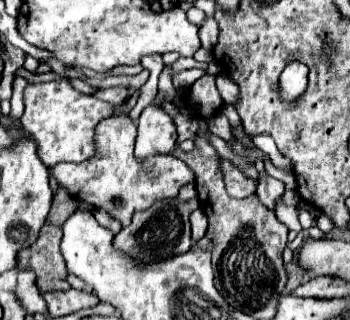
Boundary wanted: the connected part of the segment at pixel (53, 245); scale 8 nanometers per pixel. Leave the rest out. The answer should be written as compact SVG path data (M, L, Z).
M46 224L40 230L40 238L36 240L36 244L20 252L18 268L32 268L36 272L36 286L40 294L70 288L70 284L66 282L68 270L60 252L60 240L62 230Z

